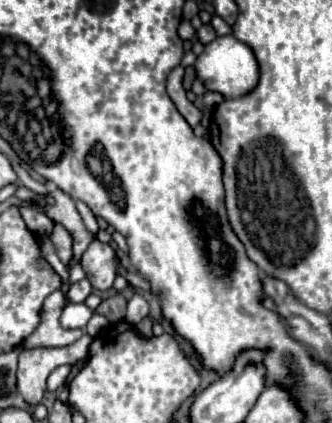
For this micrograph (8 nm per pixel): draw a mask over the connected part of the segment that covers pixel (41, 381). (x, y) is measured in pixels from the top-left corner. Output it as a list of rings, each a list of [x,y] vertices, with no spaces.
[[[84,334],[78,342],[64,348],[30,348],[22,350],[18,364],[18,392],[28,404],[40,404],[46,392],[50,372],[62,364],[76,364],[88,356],[92,338]]]

